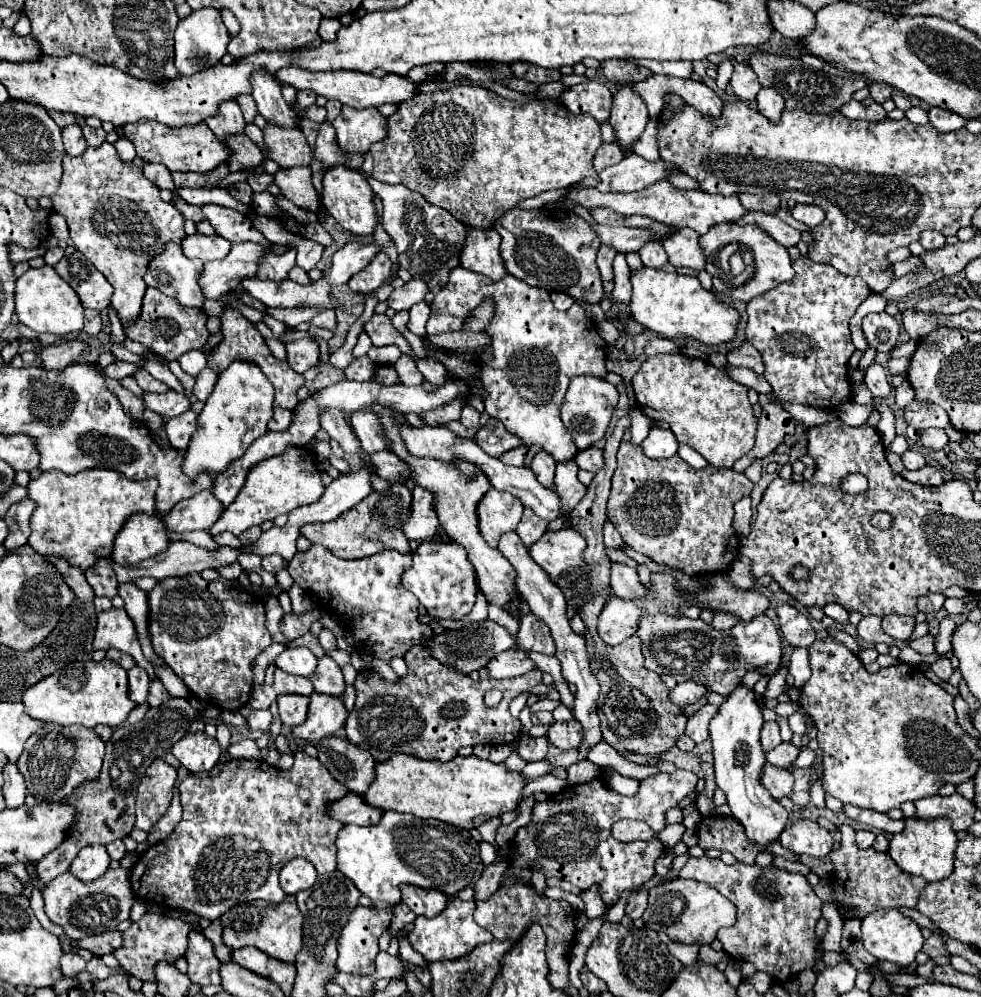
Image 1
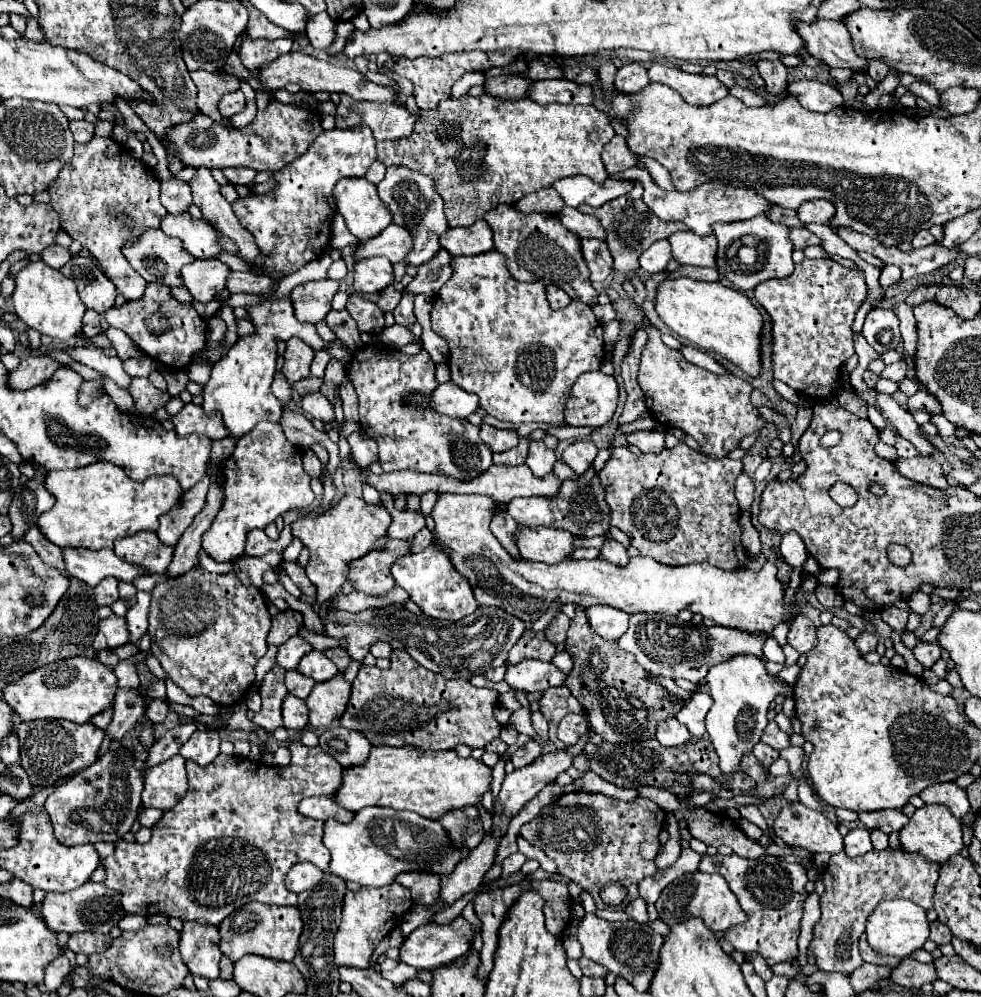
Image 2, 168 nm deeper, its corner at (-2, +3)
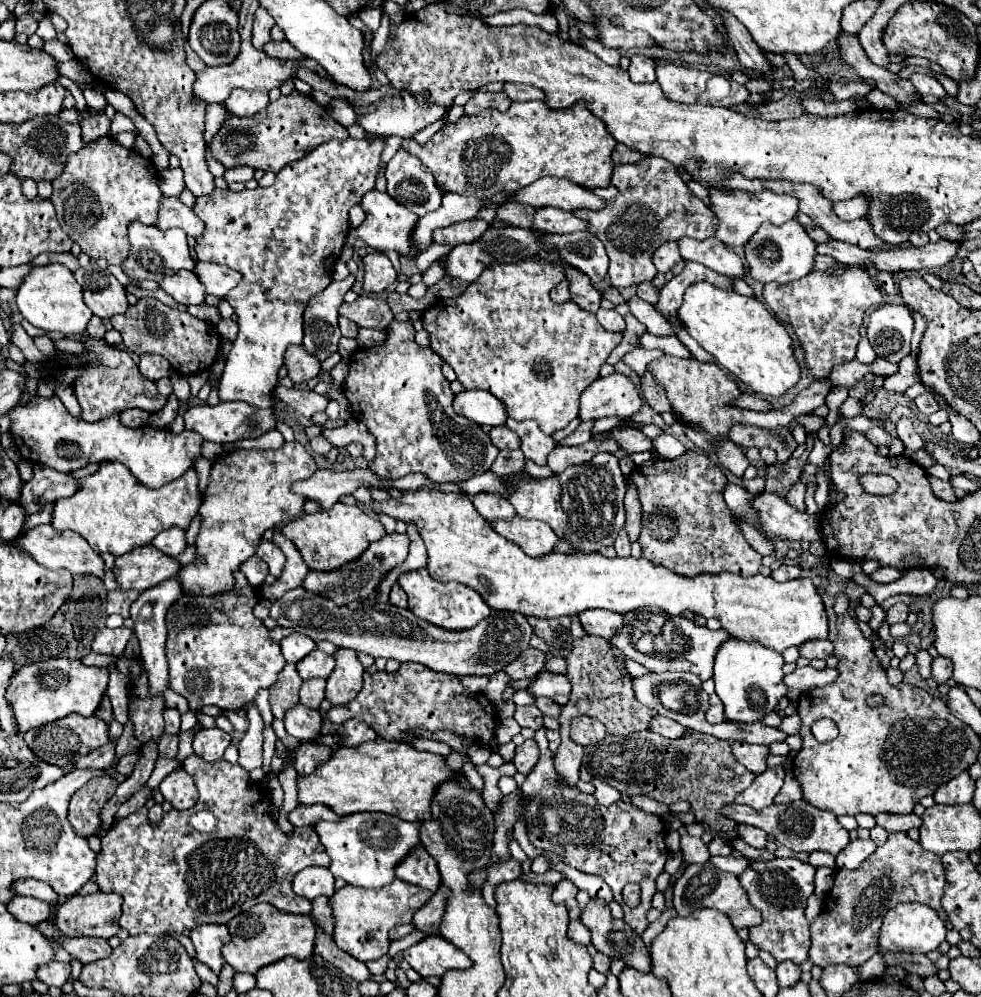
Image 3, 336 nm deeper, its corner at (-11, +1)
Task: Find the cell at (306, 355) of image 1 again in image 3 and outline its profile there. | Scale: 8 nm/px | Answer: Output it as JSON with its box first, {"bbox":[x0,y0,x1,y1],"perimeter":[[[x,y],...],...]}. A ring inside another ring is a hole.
{"bbox":[285,346,321,382],"perimeter":[[[289,346],[285,352],[285,368],[287,368],[287,376],[295,382],[309,382],[313,378],[317,378],[317,374],[321,372],[321,364],[315,356],[309,356],[303,346]]]}

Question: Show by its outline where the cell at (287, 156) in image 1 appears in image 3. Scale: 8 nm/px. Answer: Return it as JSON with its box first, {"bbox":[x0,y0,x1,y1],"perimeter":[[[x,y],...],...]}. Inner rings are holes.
{"bbox":[211,90,349,174],"perimeter":[[[293,90],[289,96],[281,94],[275,102],[271,102],[265,110],[261,110],[255,116],[239,118],[229,112],[221,130],[211,142],[211,152],[225,168],[251,166],[263,172],[271,170],[277,174],[281,168],[303,158],[319,144],[345,138],[349,138],[347,128],[331,120],[329,112],[323,106],[319,106],[311,98],[311,94]]]}

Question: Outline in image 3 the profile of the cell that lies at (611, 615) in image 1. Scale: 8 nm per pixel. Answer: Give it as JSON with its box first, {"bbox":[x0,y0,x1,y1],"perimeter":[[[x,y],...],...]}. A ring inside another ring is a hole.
{"bbox":[577,610,623,638],"perimeter":[[[585,610],[583,614],[577,614],[583,630],[587,634],[611,638],[623,628],[623,616],[621,614],[611,614],[609,610]]]}

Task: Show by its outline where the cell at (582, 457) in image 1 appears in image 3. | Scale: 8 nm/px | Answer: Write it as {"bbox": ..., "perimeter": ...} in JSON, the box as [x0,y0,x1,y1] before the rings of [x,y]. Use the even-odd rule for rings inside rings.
{"bbox":[547,440,599,474],"perimeter":[[[589,440],[587,444],[581,444],[581,446],[563,446],[563,444],[557,444],[553,448],[553,452],[547,456],[547,466],[555,474],[559,474],[567,466],[589,462],[597,452],[599,452],[599,444],[593,442],[593,440]]]}

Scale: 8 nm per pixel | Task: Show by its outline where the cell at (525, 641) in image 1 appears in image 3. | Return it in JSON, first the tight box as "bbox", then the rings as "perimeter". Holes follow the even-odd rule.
{"bbox":[505,648,545,680],"perimeter":[[[527,648],[515,662],[511,662],[505,668],[505,674],[513,680],[531,678],[531,676],[539,674],[539,670],[543,670],[543,664],[545,664],[545,654],[535,648]]]}

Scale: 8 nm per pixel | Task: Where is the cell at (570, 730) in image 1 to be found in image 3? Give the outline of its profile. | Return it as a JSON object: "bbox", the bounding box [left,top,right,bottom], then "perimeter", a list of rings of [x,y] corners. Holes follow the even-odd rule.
{"bbox":[571,716,605,746],"perimeter":[[[575,716],[571,720],[571,740],[581,744],[581,746],[589,746],[589,744],[597,744],[599,740],[603,740],[605,736],[605,726],[589,716]]]}

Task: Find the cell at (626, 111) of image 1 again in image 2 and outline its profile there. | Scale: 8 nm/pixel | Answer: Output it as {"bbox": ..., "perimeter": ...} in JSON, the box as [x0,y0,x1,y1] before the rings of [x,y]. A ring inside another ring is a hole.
{"bbox":[614,64,650,94],"perimeter":[[[624,64],[622,68],[618,68],[616,72],[616,80],[614,80],[618,92],[622,94],[638,94],[640,90],[644,90],[650,84],[650,78],[646,74],[646,68],[642,64]]]}

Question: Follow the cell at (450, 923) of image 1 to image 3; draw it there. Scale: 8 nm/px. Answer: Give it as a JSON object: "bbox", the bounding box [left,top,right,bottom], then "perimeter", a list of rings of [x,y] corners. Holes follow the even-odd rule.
{"bbox":[403,936,473,978],"perimeter":[[[427,936],[415,946],[403,952],[409,966],[421,974],[421,978],[437,976],[441,978],[447,970],[465,970],[473,962],[455,944],[447,942],[443,936]]]}

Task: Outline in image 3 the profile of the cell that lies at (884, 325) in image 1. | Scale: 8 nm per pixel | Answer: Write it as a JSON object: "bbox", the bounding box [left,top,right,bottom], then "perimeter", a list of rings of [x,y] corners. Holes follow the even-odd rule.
{"bbox":[867,304,913,364],"perimeter":[[[883,304],[869,316],[867,340],[879,358],[899,364],[911,350],[913,318],[907,306]]]}

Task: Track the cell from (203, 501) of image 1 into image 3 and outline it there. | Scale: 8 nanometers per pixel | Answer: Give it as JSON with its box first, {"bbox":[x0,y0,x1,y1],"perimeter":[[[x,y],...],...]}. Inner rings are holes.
{"bbox":[151,526,185,556],"perimeter":[[[173,526],[171,530],[163,530],[161,534],[157,534],[151,540],[151,546],[155,546],[157,550],[161,550],[167,556],[179,556],[185,550],[185,530],[179,530],[177,526]]]}

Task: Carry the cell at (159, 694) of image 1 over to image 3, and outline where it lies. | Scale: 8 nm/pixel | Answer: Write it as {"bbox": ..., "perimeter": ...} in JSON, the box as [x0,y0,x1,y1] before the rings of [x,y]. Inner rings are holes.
{"bbox":[163,710,181,734],"perimeter":[[[165,710],[163,712],[163,718],[165,718],[165,732],[167,734],[179,734],[179,718],[181,718],[181,714],[177,712],[177,710]]]}

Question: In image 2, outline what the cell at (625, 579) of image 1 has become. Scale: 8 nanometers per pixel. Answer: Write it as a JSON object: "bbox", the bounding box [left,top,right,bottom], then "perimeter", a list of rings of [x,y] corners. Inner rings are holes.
{"bbox":[600,538,630,566],"perimeter":[[[612,538],[606,540],[606,544],[604,544],[602,550],[600,550],[600,556],[602,556],[604,560],[608,560],[610,564],[614,564],[614,566],[626,566],[628,560],[630,560],[626,548],[620,546],[620,544],[618,544],[616,540],[612,540]]]}

